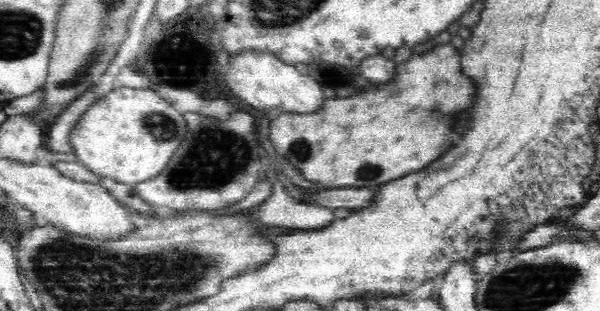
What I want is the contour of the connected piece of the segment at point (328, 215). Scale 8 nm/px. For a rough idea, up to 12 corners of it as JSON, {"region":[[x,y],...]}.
{"region":[[275,178],[260,204],[260,222],[312,231],[334,222],[334,211],[298,203]]}

